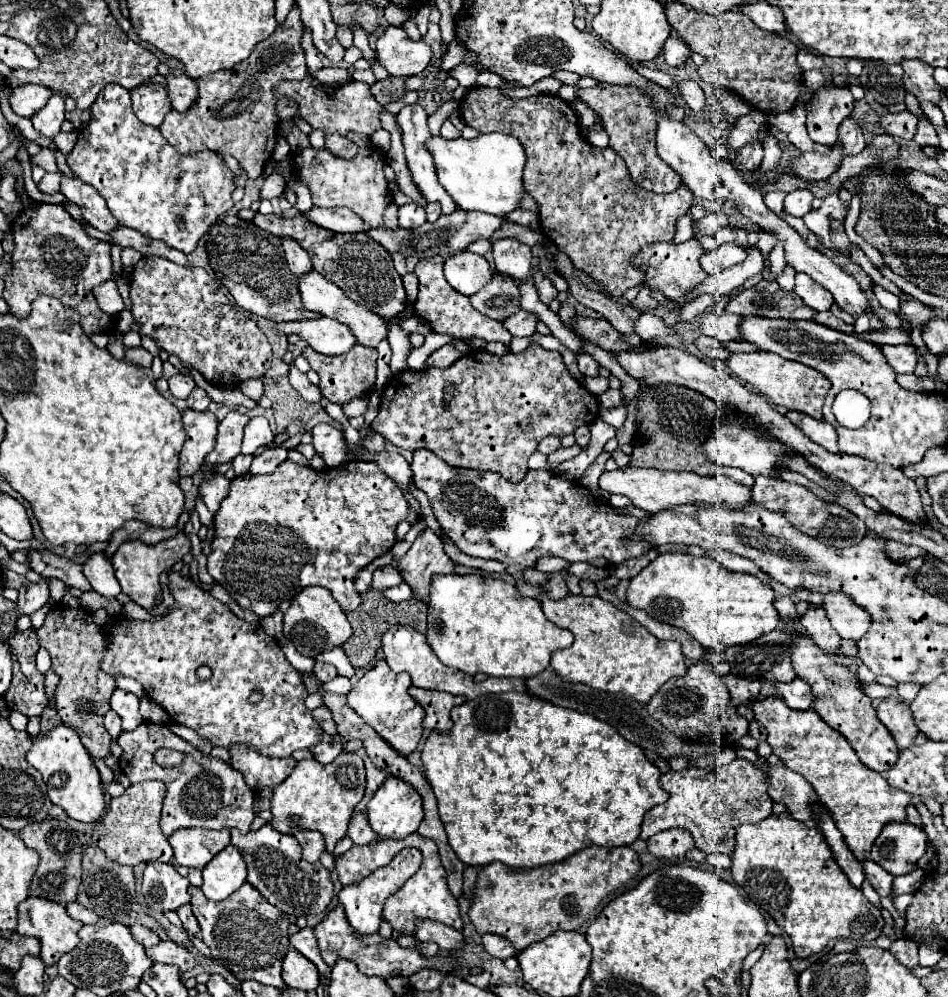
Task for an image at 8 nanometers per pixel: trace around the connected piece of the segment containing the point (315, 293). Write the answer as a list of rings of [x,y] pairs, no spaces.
[[[316,270],[308,272],[304,278],[300,278],[300,294],[302,294],[302,300],[304,300],[304,306],[306,310],[312,310],[312,312],[318,312],[326,318],[334,318],[338,320],[340,324],[346,324],[350,328],[350,332],[354,334],[356,342],[362,344],[362,346],[370,346],[370,348],[376,348],[380,340],[384,340],[388,336],[388,324],[384,322],[382,316],[366,310],[364,306],[358,306],[356,302],[352,302],[336,284],[332,284],[330,280],[326,280],[322,274],[318,274]]]

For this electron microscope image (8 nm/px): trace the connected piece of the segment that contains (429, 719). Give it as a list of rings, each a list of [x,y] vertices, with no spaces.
[[[410,686],[410,696],[420,702],[420,706],[426,710],[424,718],[424,728],[428,730],[438,730],[438,732],[448,732],[452,728],[450,720],[450,710],[458,704],[464,704],[466,698],[456,696],[456,694],[446,694],[446,692],[434,692],[434,690],[422,690],[416,686]]]

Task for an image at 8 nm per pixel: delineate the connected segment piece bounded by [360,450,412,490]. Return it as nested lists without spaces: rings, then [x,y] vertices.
[[[362,450],[360,460],[372,460],[376,462],[400,488],[410,490],[410,482],[412,482],[412,470],[410,464],[404,460],[404,456],[396,454],[396,452],[382,452],[382,454],[370,454],[366,450]]]

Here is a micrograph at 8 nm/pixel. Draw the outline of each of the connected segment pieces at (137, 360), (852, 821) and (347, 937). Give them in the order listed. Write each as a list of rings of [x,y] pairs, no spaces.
[[[126,348],[126,360],[142,366],[142,368],[150,368],[152,366],[152,354],[146,352],[144,348]]]
[[[778,696],[754,702],[750,708],[754,712],[754,718],[768,732],[766,742],[770,744],[772,754],[776,754],[788,770],[802,774],[812,784],[820,798],[820,804],[828,810],[848,848],[860,862],[864,862],[864,852],[872,848],[884,824],[888,824],[890,820],[906,820],[904,810],[910,804],[912,796],[898,788],[892,788],[880,772],[872,772],[862,766],[848,740],[840,732],[830,728],[814,710],[790,710]]]
[[[336,906],[334,910],[328,912],[328,916],[314,928],[316,930],[316,938],[318,938],[318,948],[322,954],[322,960],[328,966],[334,966],[336,960],[346,958],[356,962],[358,970],[366,976],[380,976],[384,980],[392,978],[392,976],[412,976],[424,968],[428,970],[438,970],[442,974],[452,974],[458,968],[458,960],[454,956],[446,956],[446,954],[436,954],[432,958],[426,958],[420,954],[418,948],[410,946],[410,948],[402,948],[396,940],[392,938],[382,938],[380,934],[370,934],[370,936],[360,936],[356,934],[356,930],[348,924],[346,916],[344,916],[344,906]]]

